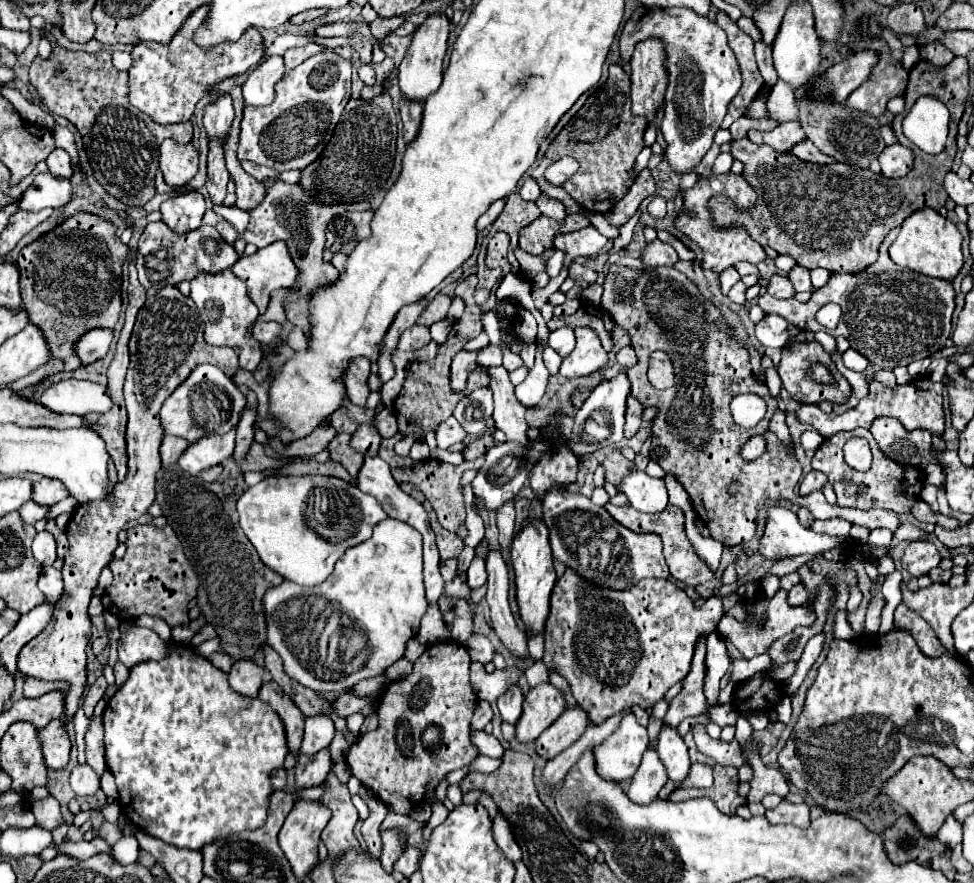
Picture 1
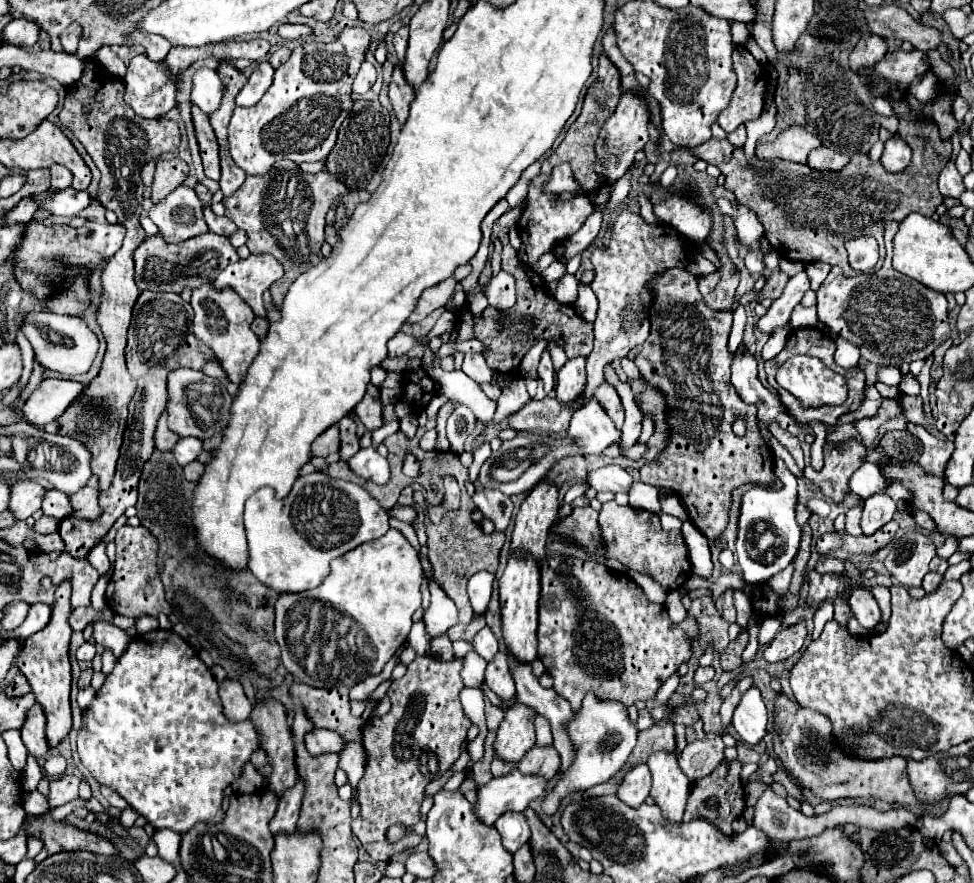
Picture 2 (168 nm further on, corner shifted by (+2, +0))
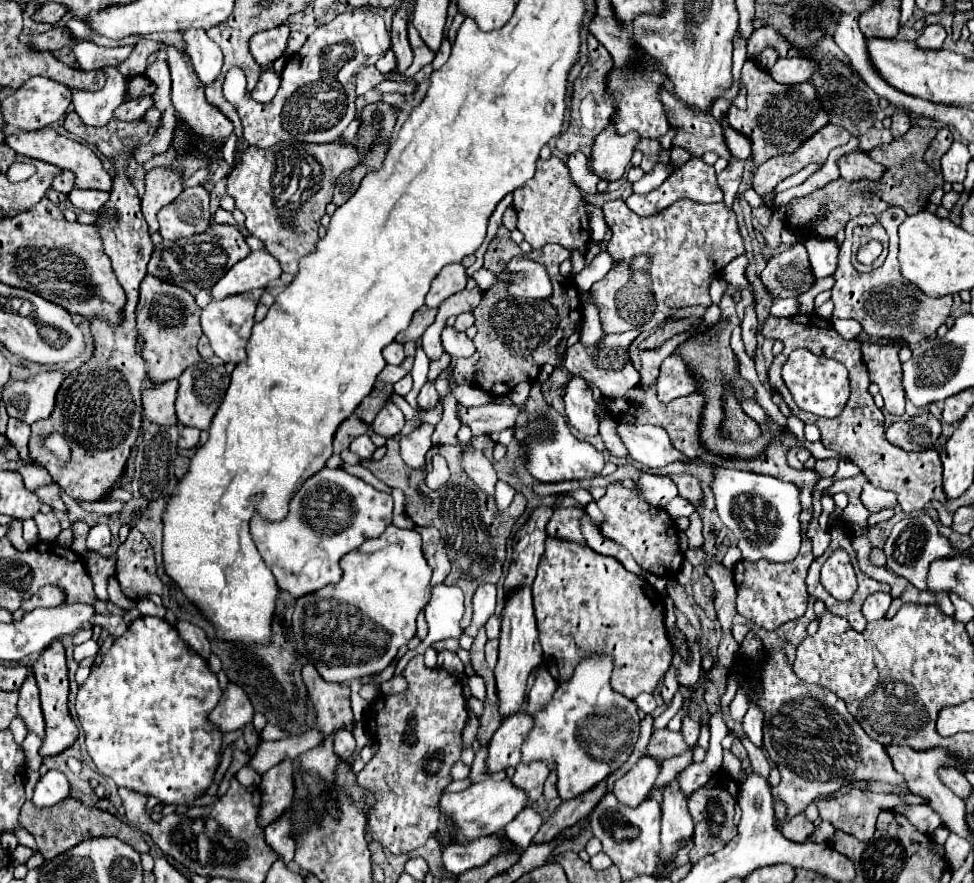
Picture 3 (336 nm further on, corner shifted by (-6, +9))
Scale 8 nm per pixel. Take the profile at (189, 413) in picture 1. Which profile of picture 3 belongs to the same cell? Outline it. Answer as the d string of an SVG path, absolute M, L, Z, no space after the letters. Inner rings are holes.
M200 363L200 365L190 365L180 377L180 389L178 389L178 399L176 399L176 415L178 421L186 427L196 427L196 429L210 429L212 419L224 399L224 393L230 385L230 375L226 373L222 363Z

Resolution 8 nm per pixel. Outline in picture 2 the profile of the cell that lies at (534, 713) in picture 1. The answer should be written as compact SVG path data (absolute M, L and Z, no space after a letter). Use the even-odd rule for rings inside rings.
M516 702L506 710L506 716L498 728L498 736L494 742L496 758L504 762L518 762L536 740L534 734L534 710Z

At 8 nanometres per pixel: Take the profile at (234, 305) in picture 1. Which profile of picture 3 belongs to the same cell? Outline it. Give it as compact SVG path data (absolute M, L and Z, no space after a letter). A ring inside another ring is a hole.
M256 289L250 293L238 293L234 297L226 297L222 301L212 299L202 309L202 331L208 337L212 351L224 363L238 365L238 363L246 361L246 343L248 343L250 331L254 327L254 313L256 313L256 305L258 305L262 293L264 293L264 289Z

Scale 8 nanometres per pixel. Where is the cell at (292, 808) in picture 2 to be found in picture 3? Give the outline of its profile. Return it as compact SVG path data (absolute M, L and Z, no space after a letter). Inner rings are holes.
M286 813L278 817L278 821L272 821L266 825L266 843L282 857L286 863L294 859L294 839L290 837L290 821L286 821Z

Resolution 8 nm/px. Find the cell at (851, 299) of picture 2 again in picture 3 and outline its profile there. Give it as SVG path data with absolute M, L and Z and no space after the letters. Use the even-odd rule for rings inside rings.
M888 207L882 215L860 215L844 228L845 240L838 253L838 267L834 271L834 287L832 303L834 303L834 317L838 319L856 319L864 331L870 335L870 339L890 339L898 341L902 345L914 345L922 339L934 337L938 327L948 321L950 307L952 307L952 295L946 297L926 297L920 289L914 289L908 281L904 281L898 265L898 225L906 219L906 211L900 207ZM882 223L890 237L890 253L882 267L870 271L870 273L858 273L851 263L852 231L858 225L874 225Z

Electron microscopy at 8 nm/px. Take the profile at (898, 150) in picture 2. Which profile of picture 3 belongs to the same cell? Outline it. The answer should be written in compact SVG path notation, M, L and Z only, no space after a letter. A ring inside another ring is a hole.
M896 111L894 115L892 115L892 127L890 127L890 131L892 131L892 135L894 135L894 139L898 139L898 137L904 137L908 131L910 131L910 117L908 117L908 113L902 113L902 111Z

